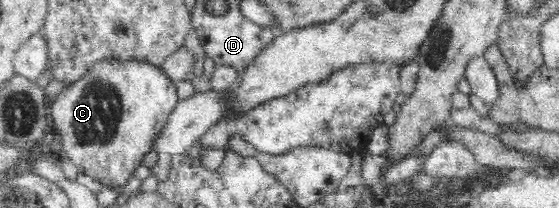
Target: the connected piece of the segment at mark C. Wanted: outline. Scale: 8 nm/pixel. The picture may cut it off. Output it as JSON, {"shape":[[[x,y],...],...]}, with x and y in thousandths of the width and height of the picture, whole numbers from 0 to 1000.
{"shape":[[[186,284],[172,303],[161,356],[114,423],[91,505],[95,606],[111,663],[109,740],[118,745],[141,827],[179,865],[184,899],[222,899],[236,832],[243,832],[243,808],[254,793],[258,745],[275,726],[277,683],[318,495],[313,404],[293,361],[286,317],[245,284],[229,298]]]}

